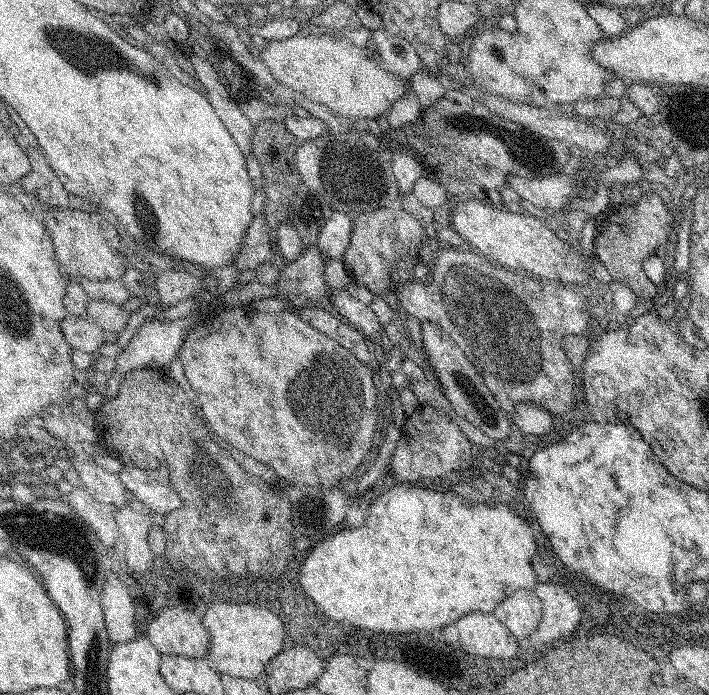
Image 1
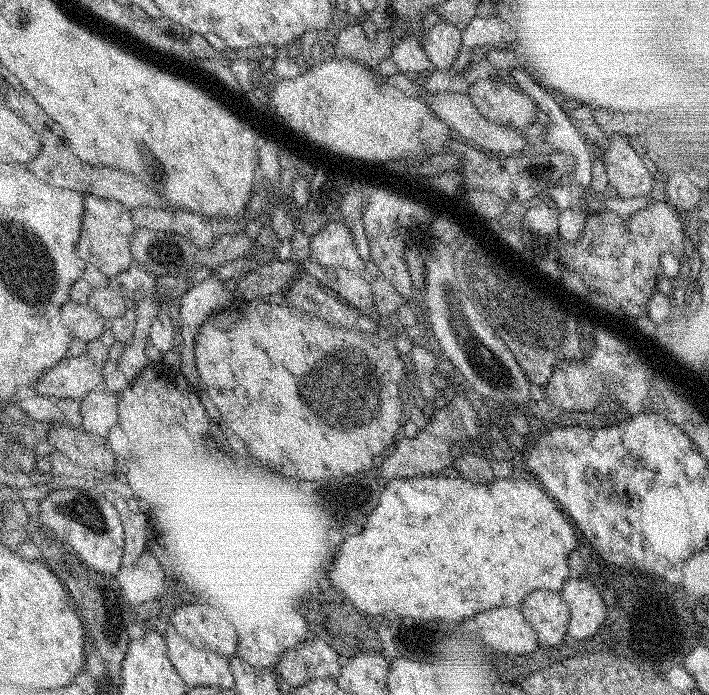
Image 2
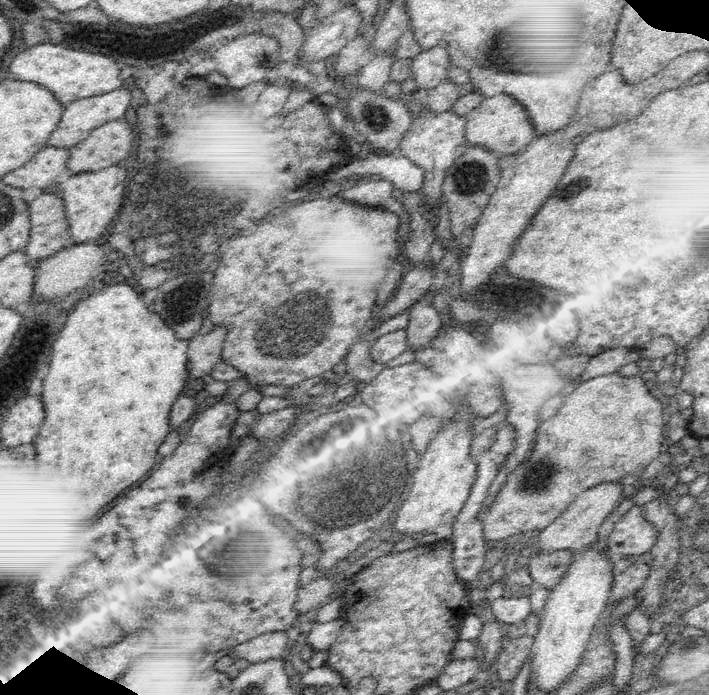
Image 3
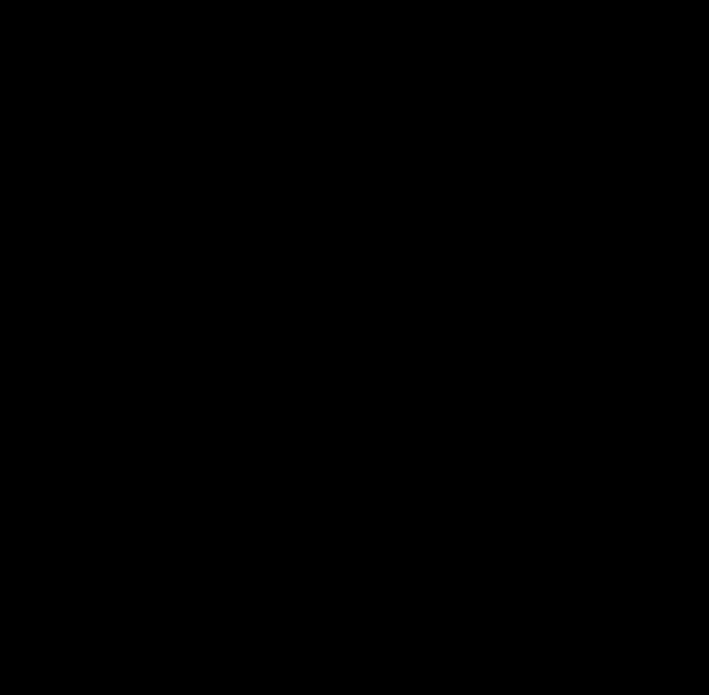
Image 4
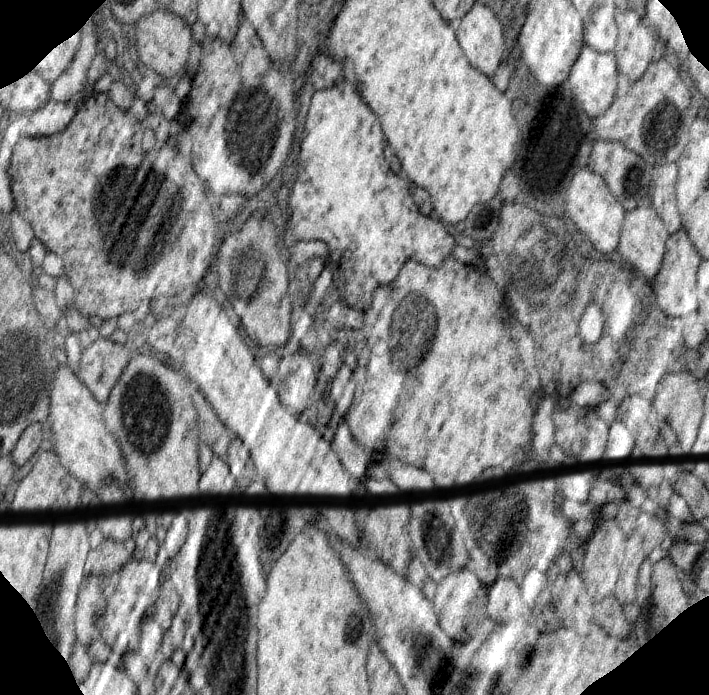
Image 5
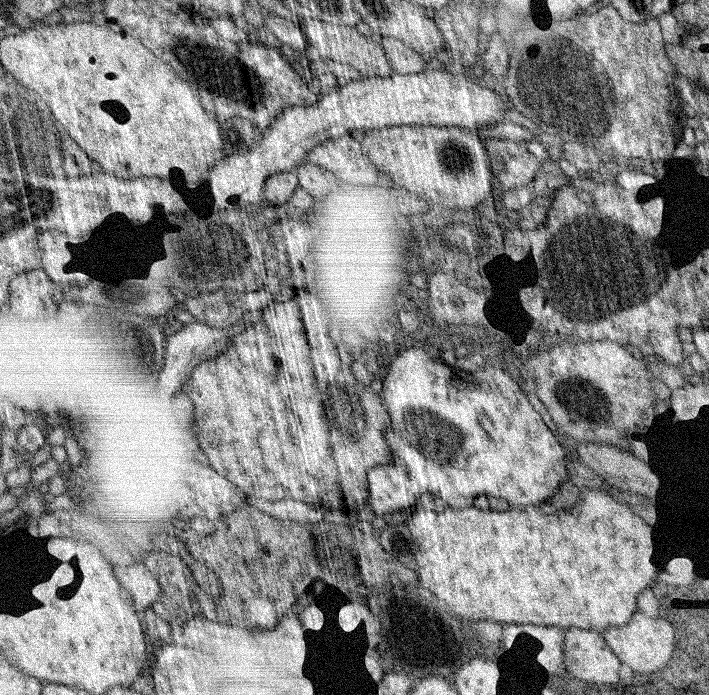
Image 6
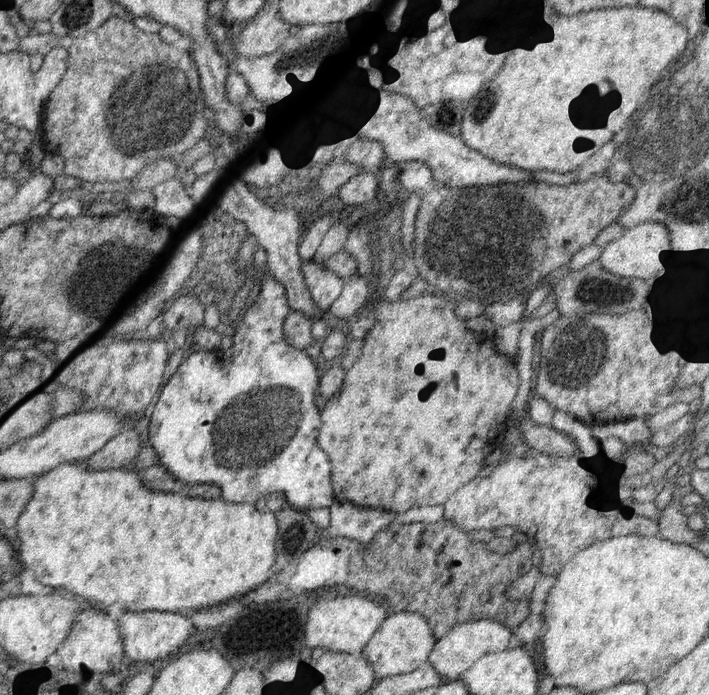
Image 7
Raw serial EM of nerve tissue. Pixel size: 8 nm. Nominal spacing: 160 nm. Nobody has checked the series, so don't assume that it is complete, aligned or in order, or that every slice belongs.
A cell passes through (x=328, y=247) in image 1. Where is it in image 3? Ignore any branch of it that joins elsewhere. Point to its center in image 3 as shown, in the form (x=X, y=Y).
(x=423, y=321)

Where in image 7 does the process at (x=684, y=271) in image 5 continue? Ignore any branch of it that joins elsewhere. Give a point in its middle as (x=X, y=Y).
(x=467, y=642)

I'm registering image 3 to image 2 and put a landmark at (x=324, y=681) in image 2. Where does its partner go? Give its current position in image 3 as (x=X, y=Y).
(x=27, y=225)

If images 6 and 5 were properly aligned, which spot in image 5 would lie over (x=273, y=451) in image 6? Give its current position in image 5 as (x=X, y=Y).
(x=488, y=365)

